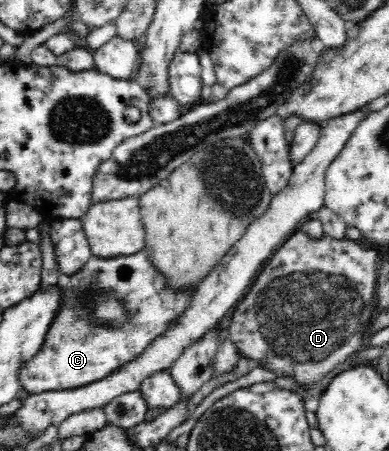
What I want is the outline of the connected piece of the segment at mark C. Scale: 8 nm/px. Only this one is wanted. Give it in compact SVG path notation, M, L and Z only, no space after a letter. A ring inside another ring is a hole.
M145 249L108 260L93 255L77 274L62 274L58 284L65 289L65 303L54 317L54 325L50 326L40 352L19 367L19 388L29 396L89 385L133 361L166 331L193 295L193 291L186 295L167 291ZM106 293L112 294L112 298L124 306L124 323L100 323L95 317L94 299Z

